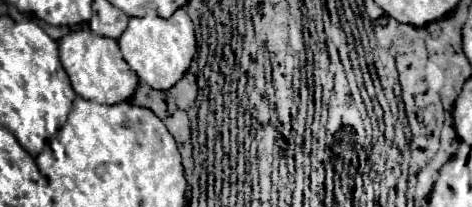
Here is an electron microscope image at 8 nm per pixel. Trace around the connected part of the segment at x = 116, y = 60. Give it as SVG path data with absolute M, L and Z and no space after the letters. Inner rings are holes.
M79 28L79 30L73 30L71 34L63 36L59 40L58 49L61 64L71 80L71 86L81 98L95 100L99 104L109 104L109 106L131 100L131 96L139 84L139 78L129 68L129 64L123 60L115 40L97 36L87 28Z

